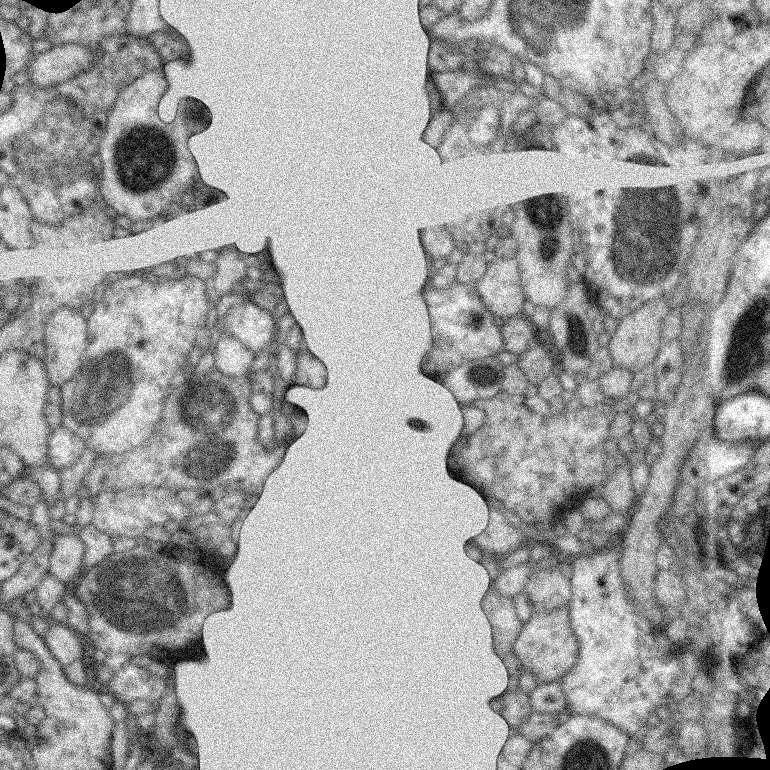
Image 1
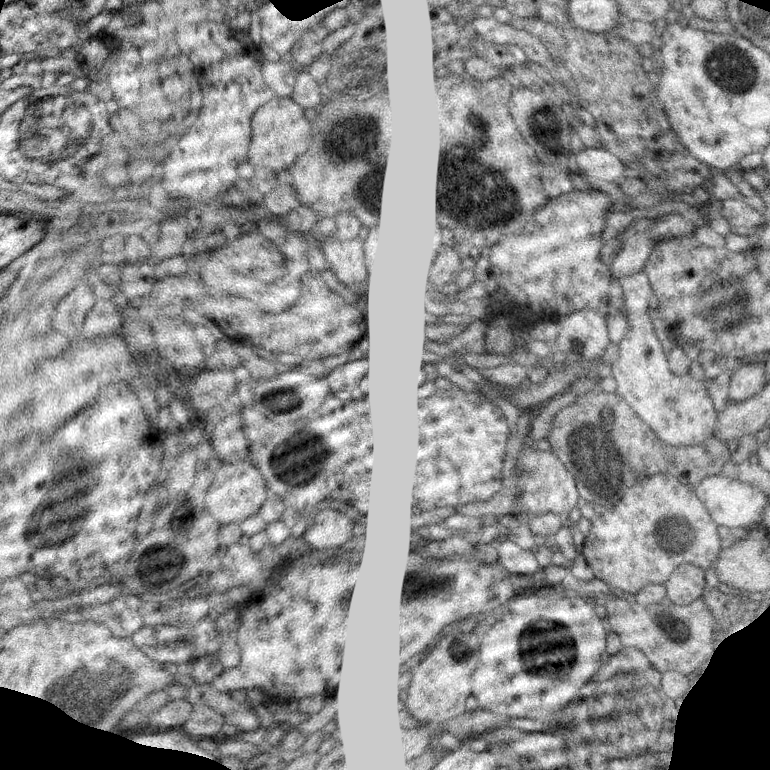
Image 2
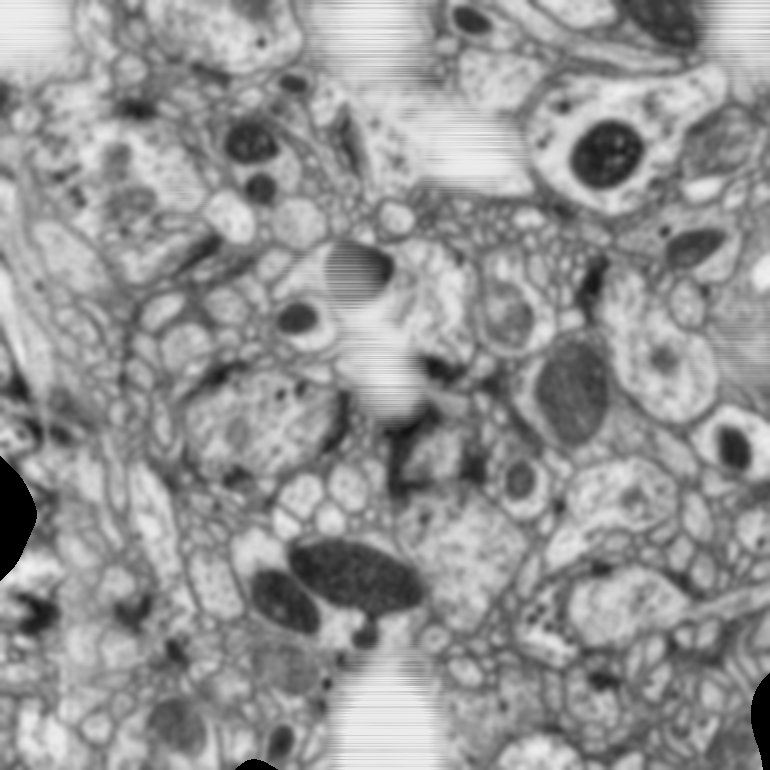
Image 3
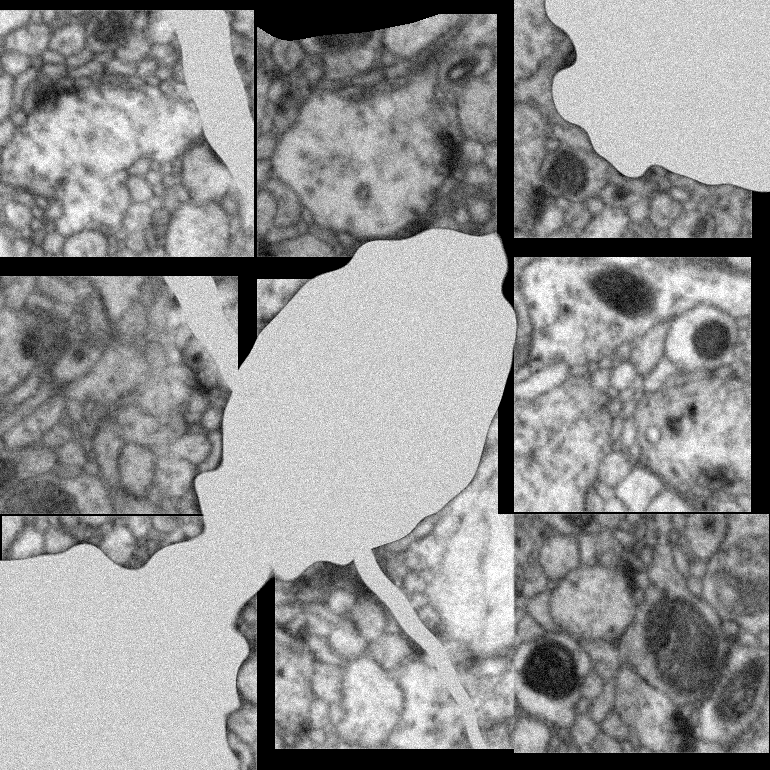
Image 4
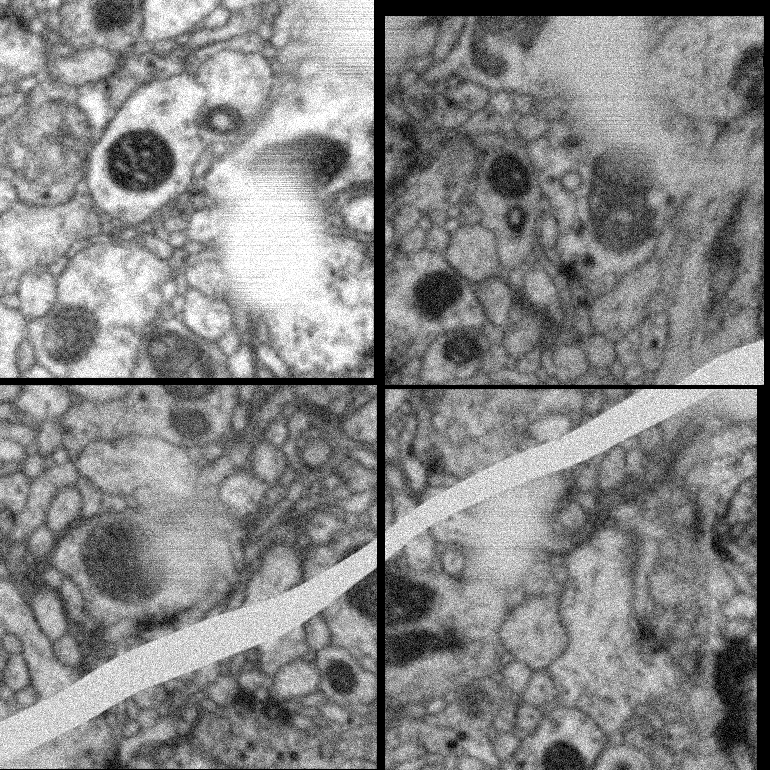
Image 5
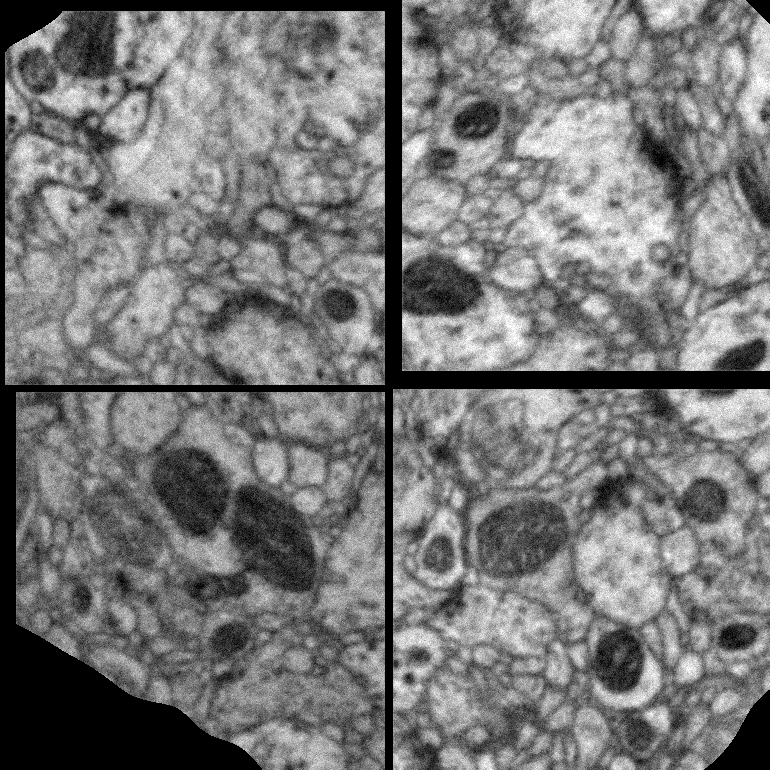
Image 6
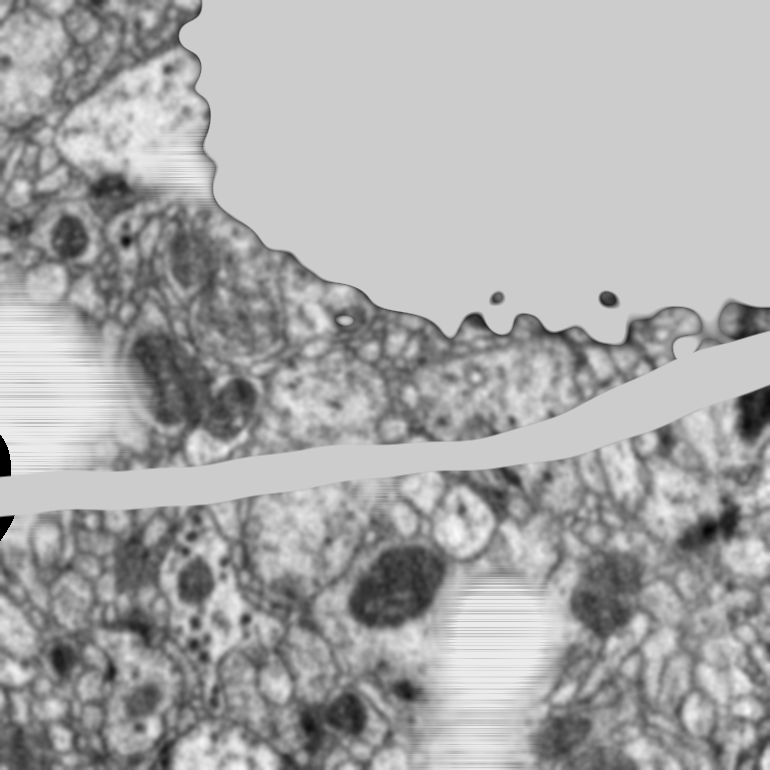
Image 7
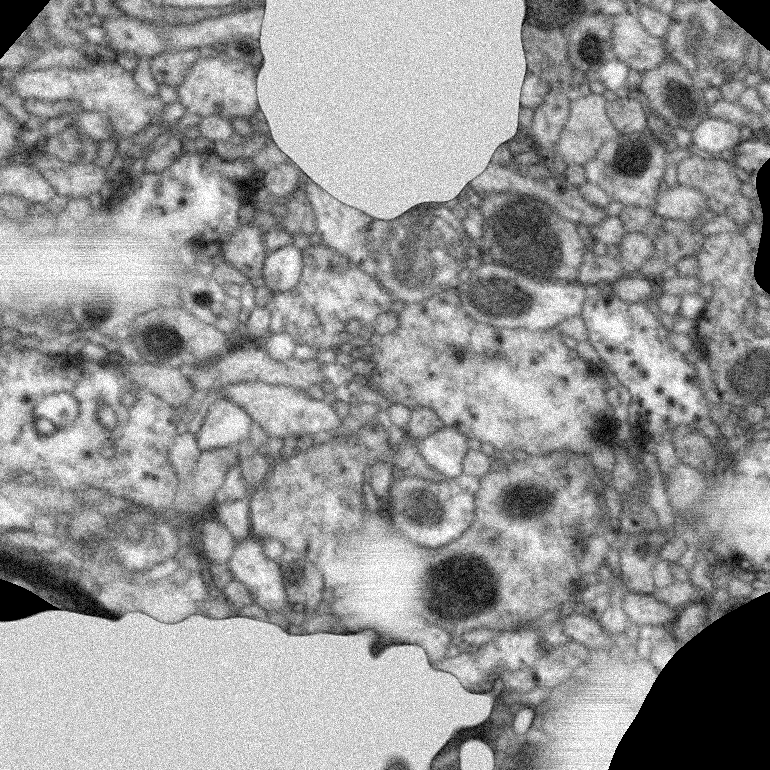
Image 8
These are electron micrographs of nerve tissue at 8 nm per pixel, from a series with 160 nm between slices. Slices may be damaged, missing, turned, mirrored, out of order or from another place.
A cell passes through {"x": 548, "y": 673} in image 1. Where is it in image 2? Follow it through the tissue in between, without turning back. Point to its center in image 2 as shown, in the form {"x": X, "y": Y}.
{"x": 280, "y": 130}

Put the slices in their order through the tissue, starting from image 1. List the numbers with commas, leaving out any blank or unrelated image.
1, 5, 2, 3, 6, 4, 7, 8

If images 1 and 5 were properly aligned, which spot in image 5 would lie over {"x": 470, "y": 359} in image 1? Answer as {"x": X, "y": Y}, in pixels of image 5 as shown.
{"x": 440, "y": 336}

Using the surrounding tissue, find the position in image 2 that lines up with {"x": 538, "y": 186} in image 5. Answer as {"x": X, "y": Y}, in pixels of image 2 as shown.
{"x": 139, "y": 533}

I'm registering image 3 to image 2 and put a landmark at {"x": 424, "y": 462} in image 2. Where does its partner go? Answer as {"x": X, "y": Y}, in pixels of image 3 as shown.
{"x": 423, "y": 285}

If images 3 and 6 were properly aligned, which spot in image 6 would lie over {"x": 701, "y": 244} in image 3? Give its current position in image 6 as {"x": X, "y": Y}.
{"x": 723, "y": 512}

